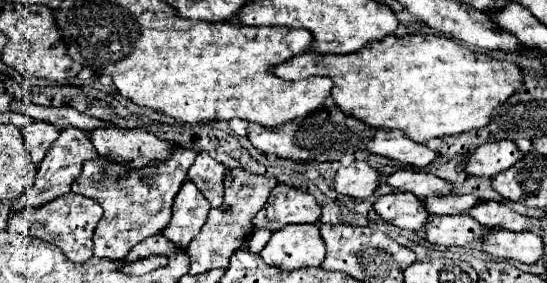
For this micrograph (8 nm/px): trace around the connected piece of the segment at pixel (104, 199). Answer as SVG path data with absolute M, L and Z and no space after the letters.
M180 147L180 151L176 151L168 163L156 163L156 167L142 169L110 163L104 157L88 161L80 177L74 179L72 191L96 199L104 209L100 225L94 231L94 255L106 257L110 261L124 261L134 245L162 233L172 217L174 197L188 181L188 169L194 163L196 155L196 151Z

